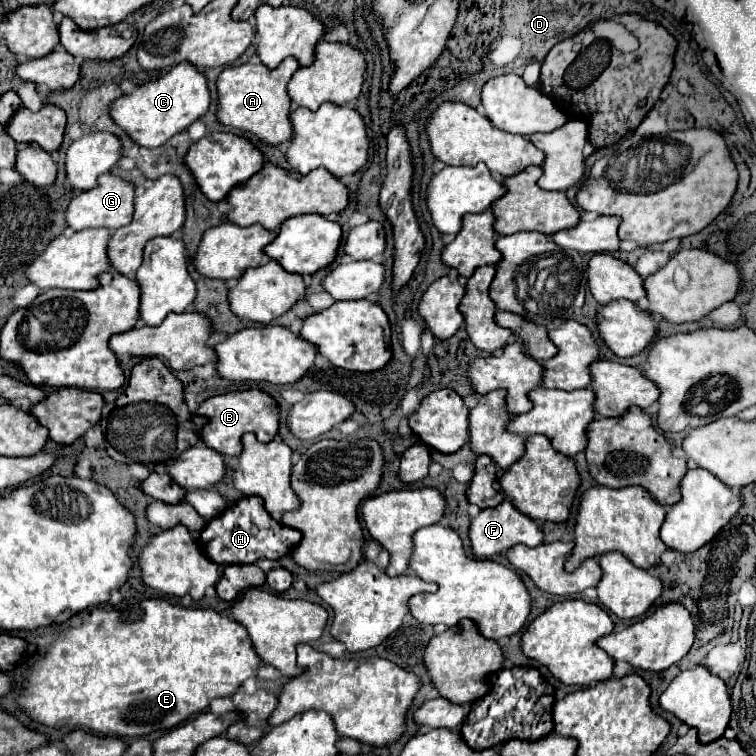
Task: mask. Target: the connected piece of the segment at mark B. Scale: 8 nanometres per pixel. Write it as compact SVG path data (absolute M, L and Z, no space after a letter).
M261 390L227 392L227 394L211 396L195 410L195 416L207 418L207 424L199 432L201 442L225 456L241 454L241 436L245 432L253 432L259 442L269 442L269 440L273 440L273 436L277 436L277 426L279 426L277 402Z

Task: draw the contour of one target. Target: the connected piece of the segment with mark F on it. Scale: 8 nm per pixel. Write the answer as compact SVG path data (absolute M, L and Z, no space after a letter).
M503 500L495 508L485 508L481 510L469 524L469 542L471 542L471 552L477 558L489 558L493 554L507 552L515 544L525 544L525 546L539 546L543 542L543 532L541 528L529 520L525 514L517 512L515 506L511 506L509 500Z

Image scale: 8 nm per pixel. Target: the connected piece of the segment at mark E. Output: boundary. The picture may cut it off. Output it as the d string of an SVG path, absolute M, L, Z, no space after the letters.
M143 600L137 602L135 606L129 606L125 610L103 610L103 608L95 608L89 616L87 624L81 624L77 628L69 628L67 632L61 632L47 648L45 656L41 660L37 660L37 664L27 672L25 682L23 682L23 690L17 698L17 706L33 720L45 726L71 726L71 728L83 728L95 734L103 734L103 736L123 736L123 738L139 738L139 736L149 736L151 732L157 730L169 730L177 724L183 724L185 720L189 720L191 716L203 712L209 702L213 698L221 698L221 696L231 696L241 684L243 680L255 676L257 666L261 664L259 656L255 656L253 646L249 642L249 636L243 628L239 628L237 622L233 622L233 618L229 616L219 616L213 610L195 610L195 608L183 608L183 606L173 606L167 600Z

